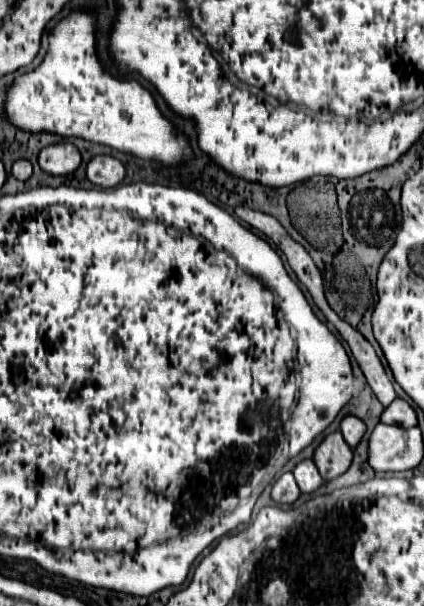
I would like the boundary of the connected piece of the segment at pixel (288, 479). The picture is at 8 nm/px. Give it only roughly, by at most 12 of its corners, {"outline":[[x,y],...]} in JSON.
{"outline":[[285,472],[271,490],[281,506],[299,498],[299,486],[291,472]]}

